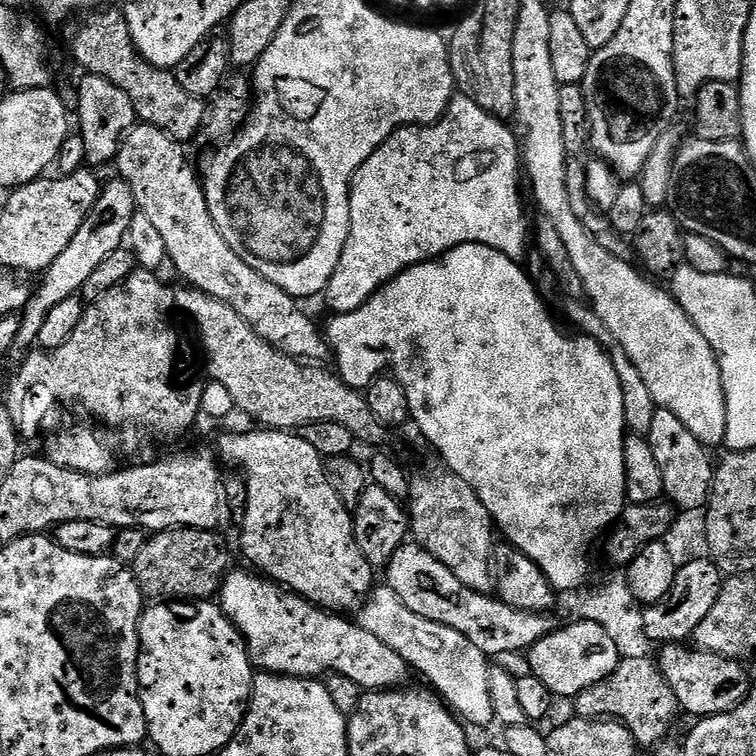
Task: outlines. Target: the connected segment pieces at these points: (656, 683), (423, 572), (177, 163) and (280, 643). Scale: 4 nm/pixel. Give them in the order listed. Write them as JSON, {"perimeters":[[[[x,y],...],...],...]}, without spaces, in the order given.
{"perimeters":[[[[644,656],[621,659],[620,665],[602,682],[582,690],[574,698],[575,715],[582,720],[611,718],[631,734],[641,749],[648,750],[669,739],[668,731],[676,720],[678,705],[674,690],[655,663]]],[[[406,542],[396,551],[394,558],[390,558],[390,562],[386,565],[387,572],[387,587],[392,588],[394,594],[398,594],[398,598],[402,598],[402,602],[410,606],[410,610],[414,610],[414,614],[422,618],[430,618],[430,622],[450,626],[450,630],[458,630],[458,634],[470,638],[470,642],[474,642],[474,646],[478,646],[478,650],[482,650],[489,658],[508,656],[511,652],[523,653],[533,648],[542,638],[556,631],[558,627],[555,615],[547,612],[519,612],[517,608],[506,606],[499,598],[493,598],[491,595],[488,597],[486,593],[471,588],[468,585],[471,583],[455,576],[449,568],[442,566],[442,562],[438,562],[438,558],[434,558],[434,554],[430,554],[415,542]]],[[[137,123],[127,129],[126,135],[120,141],[120,149],[114,157],[114,165],[118,171],[119,179],[125,180],[134,194],[134,202],[141,217],[148,219],[150,227],[156,231],[158,239],[164,243],[176,272],[181,276],[185,285],[197,288],[199,292],[205,292],[207,296],[213,296],[218,302],[230,306],[234,314],[238,314],[270,346],[274,346],[279,352],[293,356],[301,362],[324,362],[329,359],[330,349],[328,341],[322,335],[322,328],[315,324],[302,309],[299,308],[297,297],[286,294],[274,282],[262,278],[258,270],[246,266],[234,250],[230,250],[230,242],[222,238],[218,226],[214,226],[214,218],[210,214],[210,206],[204,197],[204,186],[198,172],[192,169],[188,156],[184,153],[185,145],[175,140],[170,134],[163,132],[153,124]]],[[[229,571],[224,577],[223,584],[220,585],[218,603],[244,637],[248,656],[257,669],[275,672],[282,676],[305,678],[320,678],[325,674],[345,676],[350,678],[350,682],[354,682],[360,690],[391,690],[401,687],[407,681],[404,679],[410,676],[408,663],[398,654],[394,654],[390,646],[378,642],[378,638],[374,638],[374,634],[370,634],[370,630],[366,630],[359,622],[352,621],[351,624],[348,621],[351,619],[311,604],[304,597],[297,596],[296,593],[288,591],[287,588],[255,571],[247,571]]]]}

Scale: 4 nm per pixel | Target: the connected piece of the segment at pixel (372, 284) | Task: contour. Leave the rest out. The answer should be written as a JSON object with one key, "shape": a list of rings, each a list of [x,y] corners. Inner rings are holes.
{"shape":[[[463,94],[453,95],[448,103],[448,109],[444,115],[434,124],[423,126],[409,126],[397,128],[366,162],[352,175],[352,189],[350,190],[350,234],[346,238],[346,246],[342,250],[342,258],[338,258],[338,266],[334,274],[328,279],[326,297],[333,313],[353,312],[361,308],[365,302],[377,292],[384,284],[389,284],[398,274],[402,274],[410,266],[425,264],[427,260],[434,260],[438,256],[445,256],[450,250],[454,250],[463,244],[481,244],[490,246],[502,254],[509,256],[511,260],[523,261],[524,251],[530,248],[530,224],[524,221],[524,208],[520,205],[520,176],[522,180],[522,148],[518,143],[518,136],[508,129],[505,121],[494,118],[478,102],[474,102],[469,96]]]}

